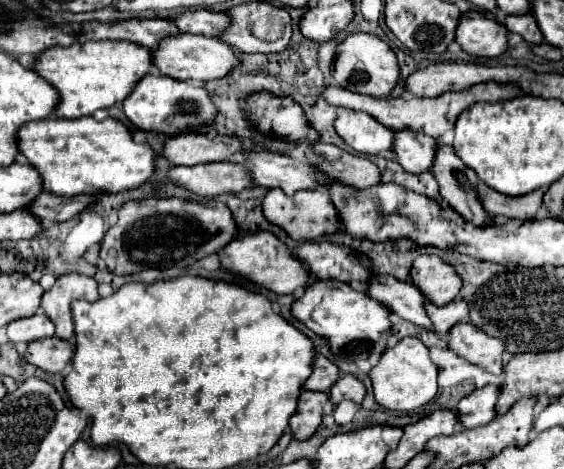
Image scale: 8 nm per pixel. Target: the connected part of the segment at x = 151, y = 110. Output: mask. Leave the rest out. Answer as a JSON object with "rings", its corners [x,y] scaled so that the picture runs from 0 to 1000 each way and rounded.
{"rings":[[[262,156],[255,160],[238,194],[220,211],[216,220],[220,245],[230,254],[234,267],[241,267],[252,279],[270,279],[270,284],[291,284],[291,288],[312,288],[337,279],[344,267],[358,267],[379,254],[383,232],[369,211],[369,198],[358,186],[340,186],[323,173],[280,160],[280,156]]]}

